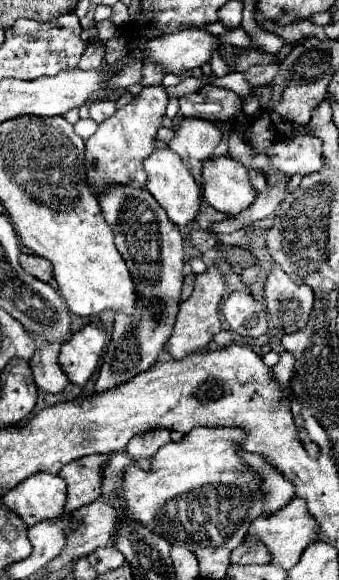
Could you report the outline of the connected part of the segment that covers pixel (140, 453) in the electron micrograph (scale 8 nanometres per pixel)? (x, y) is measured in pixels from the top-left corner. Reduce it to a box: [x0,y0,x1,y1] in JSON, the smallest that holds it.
[126,427,170,467]

